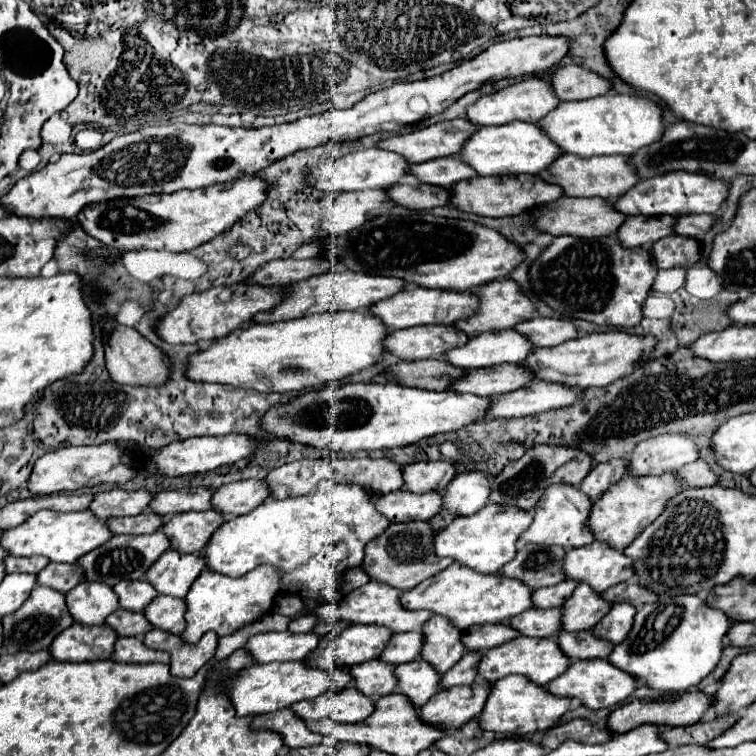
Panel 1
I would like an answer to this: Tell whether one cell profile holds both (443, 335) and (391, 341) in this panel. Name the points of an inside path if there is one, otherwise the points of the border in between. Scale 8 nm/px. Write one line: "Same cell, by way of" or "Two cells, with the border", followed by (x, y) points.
Same cell, by way of (425, 336)

